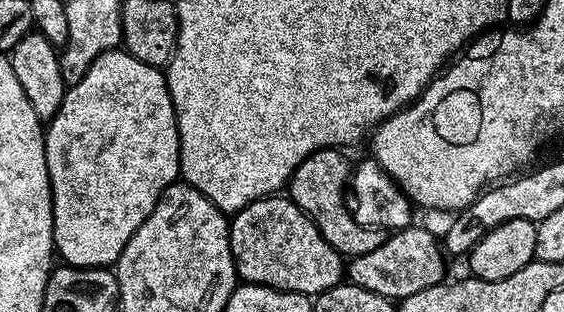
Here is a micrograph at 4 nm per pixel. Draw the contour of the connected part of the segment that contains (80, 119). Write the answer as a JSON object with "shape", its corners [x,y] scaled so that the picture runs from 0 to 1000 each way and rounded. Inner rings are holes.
{"shape":[[[218,154],[191,160],[138,256],[138,269],[119,279],[113,317],[103,346],[103,359],[83,394],[78,420],[78,484],[82,487],[82,526],[85,529],[85,574],[92,593],[92,785],[98,811],[106,814],[115,843],[124,853],[144,853],[145,859],[199,859],[204,856],[209,821],[216,821],[216,795],[252,731],[259,692],[273,679],[280,641],[294,615],[298,596],[307,593],[321,567],[319,551],[319,426],[312,407],[312,356],[309,327],[298,292],[298,256],[293,228],[280,212],[268,212],[252,192],[245,192],[236,173]]]}

